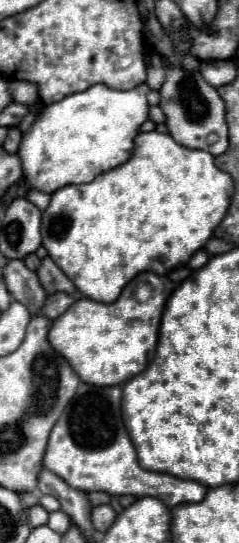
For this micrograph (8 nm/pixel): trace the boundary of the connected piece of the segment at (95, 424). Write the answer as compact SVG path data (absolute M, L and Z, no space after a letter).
M81 383L77 395L67 405L59 421L55 423L43 467L59 475L65 483L81 491L105 491L111 495L133 497L159 497L167 507L181 503L197 503L205 497L207 487L197 481L183 481L167 473L147 471L137 463L133 443L123 427L121 419L121 387L95 387Z

